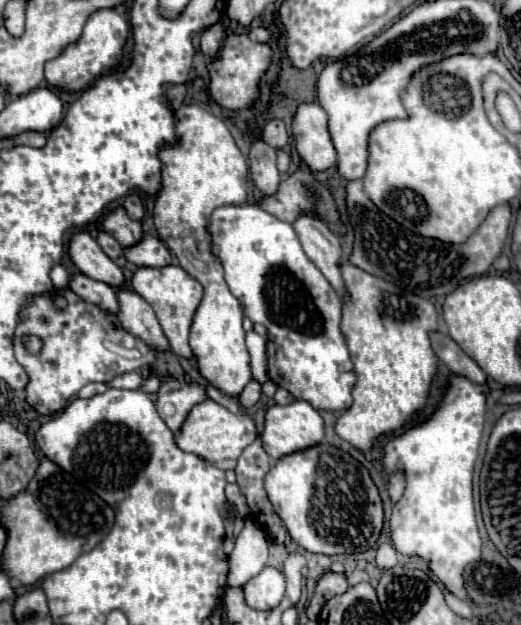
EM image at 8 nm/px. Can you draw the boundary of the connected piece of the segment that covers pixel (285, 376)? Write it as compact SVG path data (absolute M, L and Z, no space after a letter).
M225 205L213 211L209 235L213 239L211 251L223 265L231 293L239 299L245 315L269 331L269 379L315 409L345 411L351 407L355 375L339 331L341 299L303 253L293 225L263 211L259 205Z

